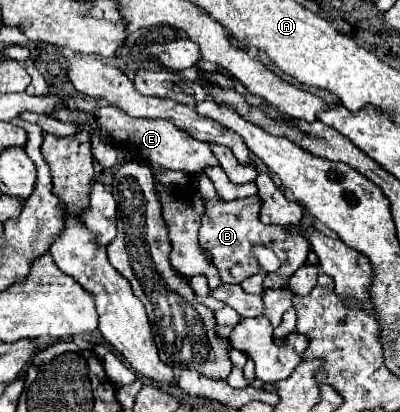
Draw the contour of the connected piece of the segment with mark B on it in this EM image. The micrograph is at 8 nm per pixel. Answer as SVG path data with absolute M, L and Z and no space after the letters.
M196 175L196 187L200 189L202 197L206 199L206 217L202 219L200 225L200 247L206 249L214 261L214 265L220 271L222 283L232 285L232 283L242 283L250 275L250 247L252 245L264 245L270 247L278 259L280 259L280 269L276 273L268 273L264 277L264 289L278 289L286 285L286 279L306 263L306 255L310 251L310 243L306 235L294 227L294 225L264 225L258 219L260 211L260 197L244 197L244 199L234 199L234 201L220 201L216 199L212 183L206 179L206 175Z

